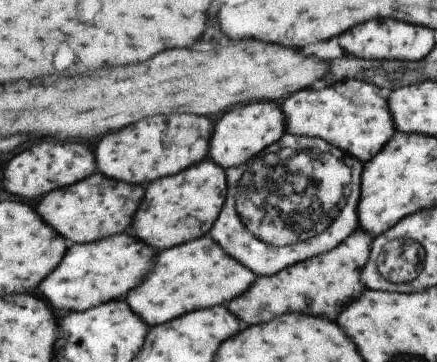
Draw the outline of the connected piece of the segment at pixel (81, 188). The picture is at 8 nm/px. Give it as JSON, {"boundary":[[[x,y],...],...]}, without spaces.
{"boundary":[[[92,174],[90,178],[71,184],[68,188],[59,188],[45,194],[37,210],[56,232],[62,232],[62,236],[66,236],[68,242],[84,244],[98,242],[106,236],[114,236],[120,232],[130,232],[128,226],[134,220],[142,196],[144,196],[142,186],[122,184],[102,174]]]}

